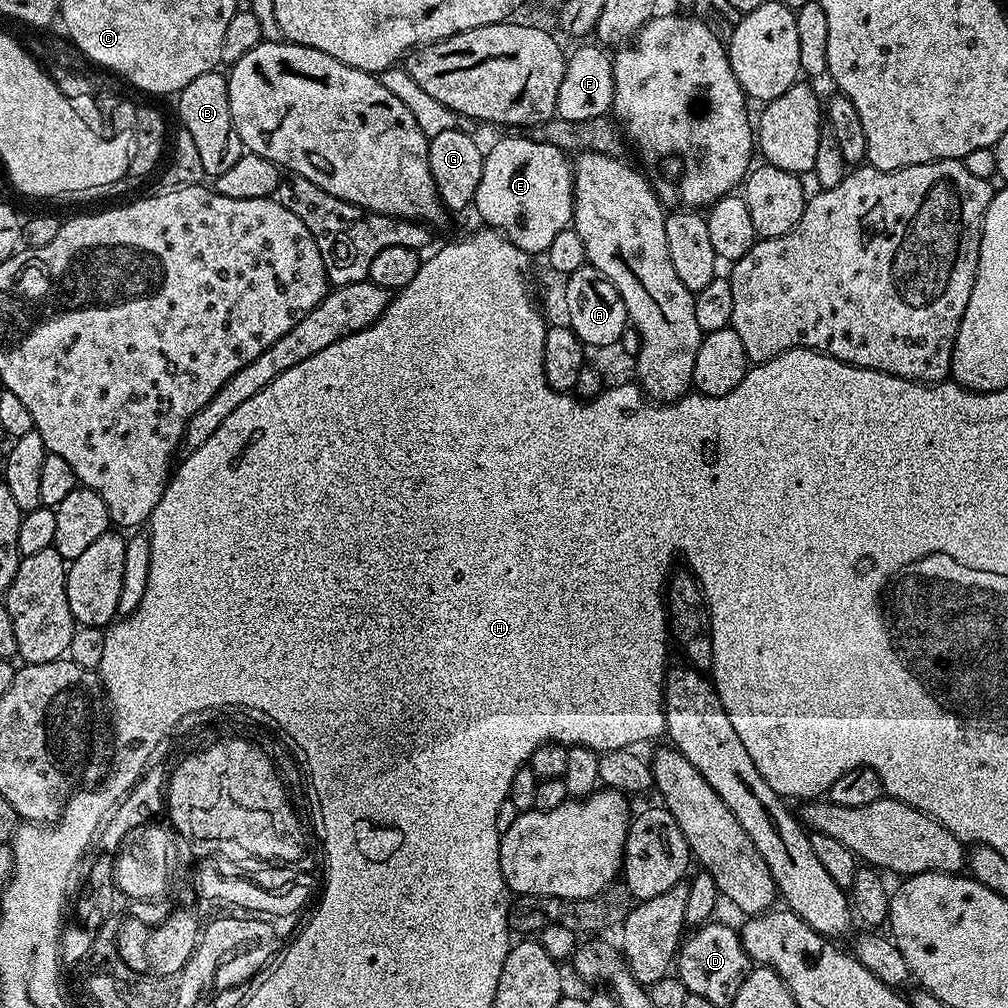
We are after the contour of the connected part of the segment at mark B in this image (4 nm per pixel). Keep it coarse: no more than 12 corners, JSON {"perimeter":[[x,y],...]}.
{"perimeter":[[198,74],[175,97],[205,177],[246,151],[230,114],[227,75]]}

